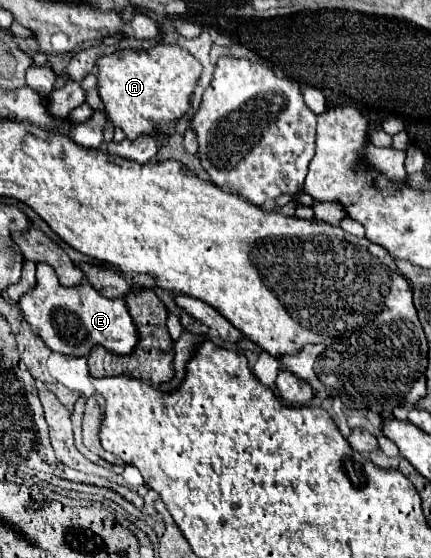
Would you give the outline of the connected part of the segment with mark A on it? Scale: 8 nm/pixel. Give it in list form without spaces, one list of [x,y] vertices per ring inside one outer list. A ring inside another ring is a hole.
[[[156,45],[146,51],[120,49],[104,55],[96,63],[98,93],[106,115],[114,127],[120,127],[128,139],[152,133],[154,127],[172,131],[176,121],[188,111],[190,95],[202,73],[202,65],[178,45]]]

